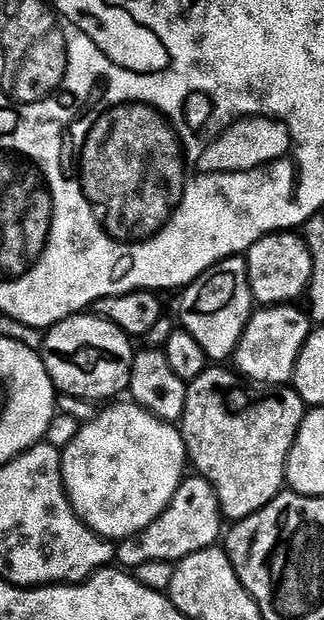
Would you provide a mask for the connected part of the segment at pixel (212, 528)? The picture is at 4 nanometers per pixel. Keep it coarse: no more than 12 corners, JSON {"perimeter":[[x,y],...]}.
{"perimeter":[[186,476],[144,533],[116,546],[129,571],[176,563],[223,537],[209,480]]}

